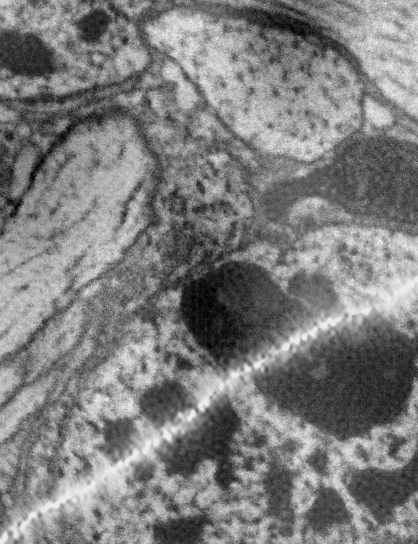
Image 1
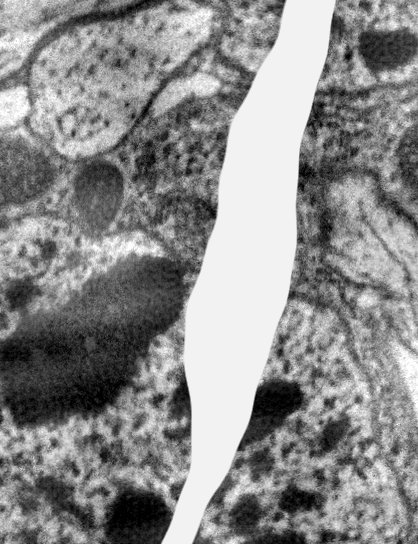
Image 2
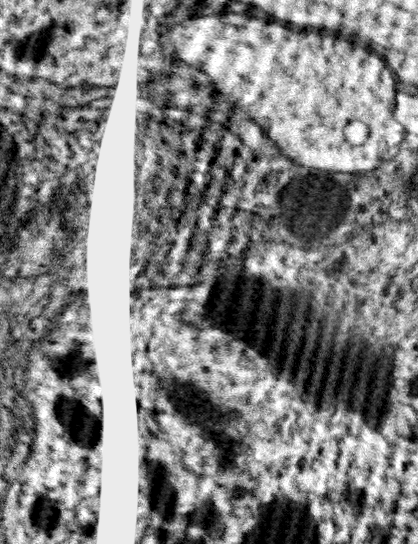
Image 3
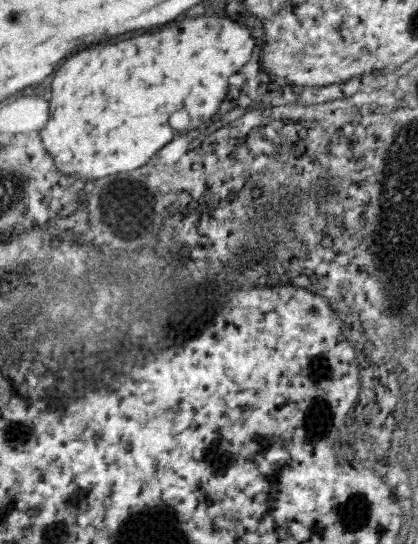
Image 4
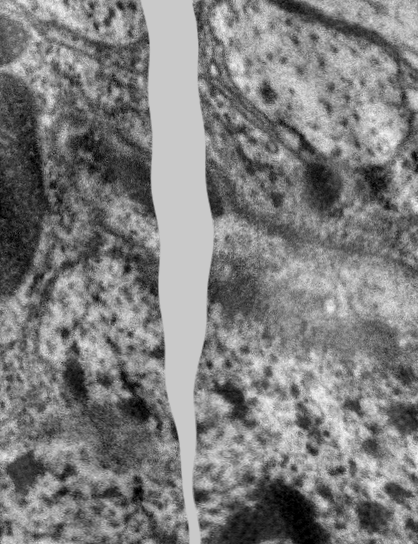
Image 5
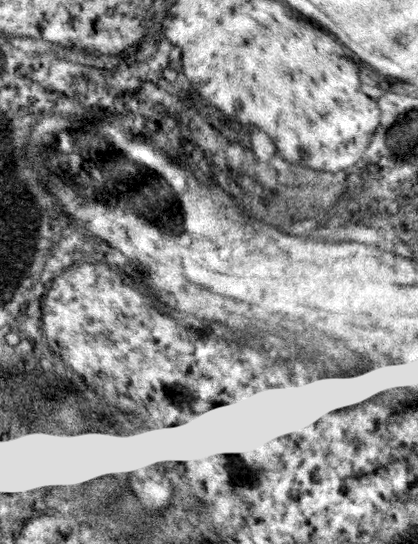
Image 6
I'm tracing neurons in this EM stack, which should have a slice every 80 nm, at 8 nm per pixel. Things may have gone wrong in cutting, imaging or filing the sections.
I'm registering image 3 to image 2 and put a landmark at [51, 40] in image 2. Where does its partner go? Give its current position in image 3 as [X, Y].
[369, 48]

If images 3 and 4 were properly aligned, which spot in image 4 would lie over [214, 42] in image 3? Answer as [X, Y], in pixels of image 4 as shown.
[223, 41]

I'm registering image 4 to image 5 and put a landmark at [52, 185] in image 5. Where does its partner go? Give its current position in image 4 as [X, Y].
[361, 226]

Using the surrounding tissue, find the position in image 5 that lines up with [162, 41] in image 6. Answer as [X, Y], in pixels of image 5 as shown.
[210, 36]

